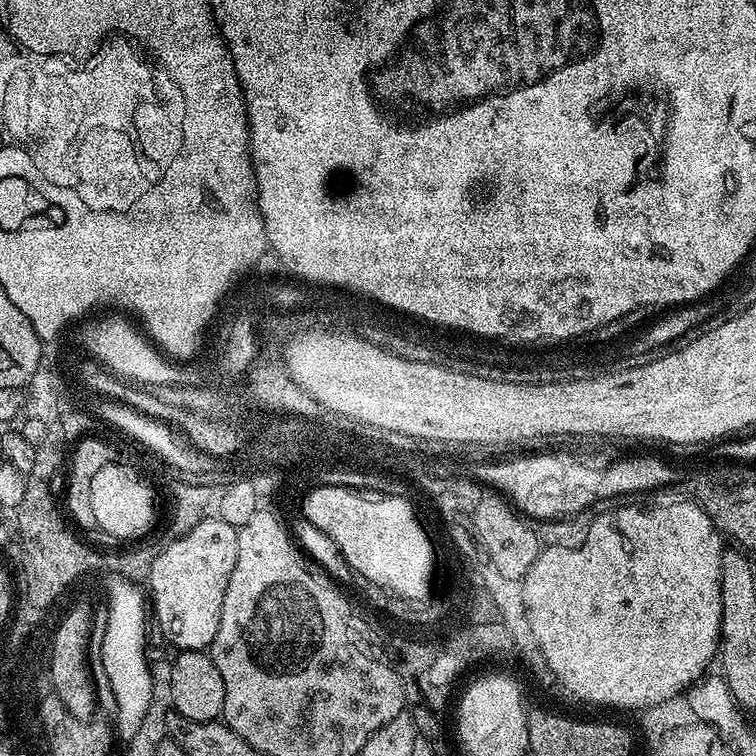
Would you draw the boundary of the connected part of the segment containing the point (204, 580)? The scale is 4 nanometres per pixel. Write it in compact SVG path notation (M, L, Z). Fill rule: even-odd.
M229 522L200 525L197 532L181 537L176 548L168 548L150 561L146 579L147 586L152 587L150 604L156 607L155 623L173 649L199 652L211 645L214 634L218 634L222 598L226 598L226 586L230 582L234 562L238 562L238 530Z

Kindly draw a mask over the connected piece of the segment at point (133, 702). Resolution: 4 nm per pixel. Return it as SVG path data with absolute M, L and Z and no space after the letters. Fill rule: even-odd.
M122 577L121 580L113 580L115 588L111 588L111 593L106 598L106 603L108 603L108 621L104 624L104 637L100 640L100 664L104 667L104 676L108 679L108 688L112 691L112 700L116 703L116 728L115 731L122 738L134 738L138 733L145 727L149 712L153 711L154 700L153 693L153 669L150 668L150 658L142 658L142 653L146 651L146 625L144 626L144 604L146 608L146 596L139 592L137 585L130 582L126 577Z

